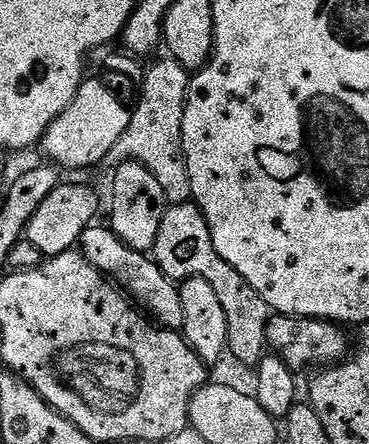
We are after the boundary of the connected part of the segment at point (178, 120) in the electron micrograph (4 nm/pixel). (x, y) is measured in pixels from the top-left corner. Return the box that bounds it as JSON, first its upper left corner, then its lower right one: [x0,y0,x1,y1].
[111,59,193,205]

